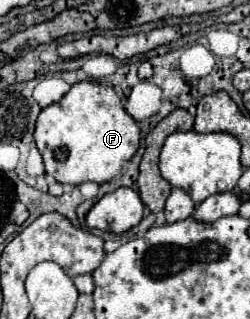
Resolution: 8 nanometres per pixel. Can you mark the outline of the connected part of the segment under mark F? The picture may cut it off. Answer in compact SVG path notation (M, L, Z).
M86 80L86 82L76 82L60 102L46 106L38 114L34 142L44 158L46 174L52 176L56 182L78 186L90 180L96 184L104 184L112 180L122 170L124 162L128 162L136 154L140 146L140 128L136 120L126 114L120 96L114 92L110 84L98 84Z

